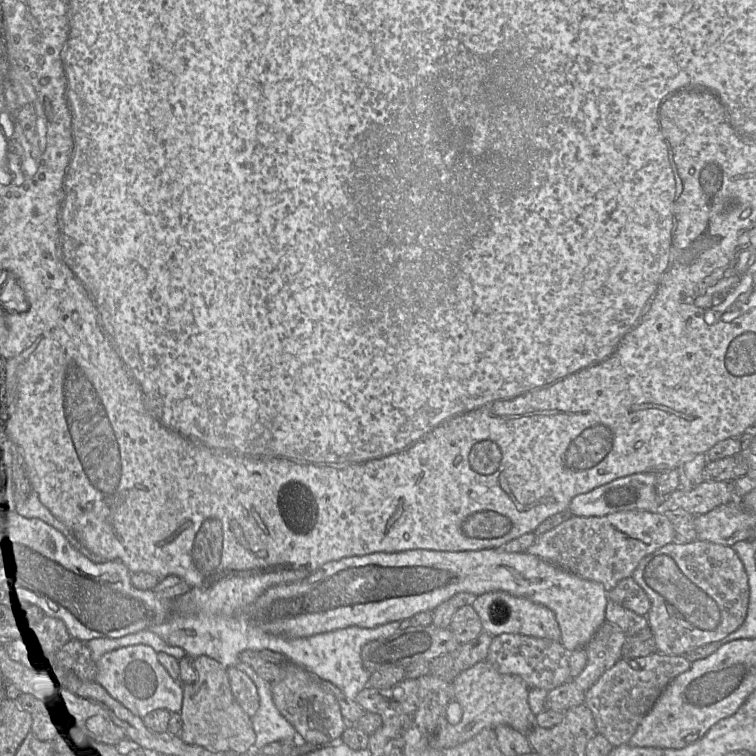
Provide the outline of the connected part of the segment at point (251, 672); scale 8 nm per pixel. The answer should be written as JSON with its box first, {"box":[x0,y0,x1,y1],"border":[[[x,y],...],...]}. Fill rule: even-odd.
{"box":[235,661,301,751],"border":[[[239,661],[235,666],[251,678],[259,695],[259,708],[251,717],[256,735],[253,749],[259,751],[265,745],[283,739],[301,741],[292,724],[276,708],[272,699],[271,682],[260,677],[255,669],[247,663]]]}

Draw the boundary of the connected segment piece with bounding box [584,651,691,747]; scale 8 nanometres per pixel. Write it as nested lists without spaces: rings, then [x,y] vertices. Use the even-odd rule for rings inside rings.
[[[658,651],[644,657],[620,658],[585,692],[584,703],[593,714],[598,733],[613,747],[628,744],[664,689],[690,667],[691,662],[683,655],[665,655]]]

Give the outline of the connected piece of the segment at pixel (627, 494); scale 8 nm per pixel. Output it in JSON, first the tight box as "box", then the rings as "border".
{"box":[568,473,663,517],"border":[[[637,473],[618,478],[590,492],[575,496],[569,505],[568,511],[574,516],[582,517],[600,517],[629,510],[660,512],[663,496],[659,496],[657,493],[656,480],[657,474],[655,473]]]}

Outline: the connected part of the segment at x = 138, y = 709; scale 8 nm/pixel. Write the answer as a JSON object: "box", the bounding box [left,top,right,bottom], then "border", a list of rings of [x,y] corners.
{"box":[95,644,183,718],"border":[[[136,644],[114,649],[102,655],[96,665],[95,682],[132,714],[142,718],[156,709],[167,709],[171,713],[181,710],[183,685],[170,676],[149,645]]]}

